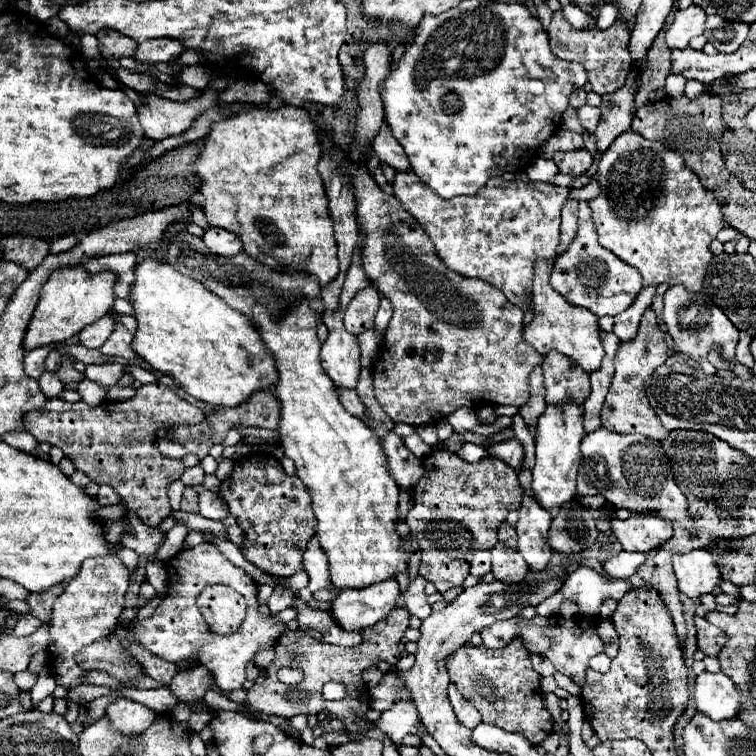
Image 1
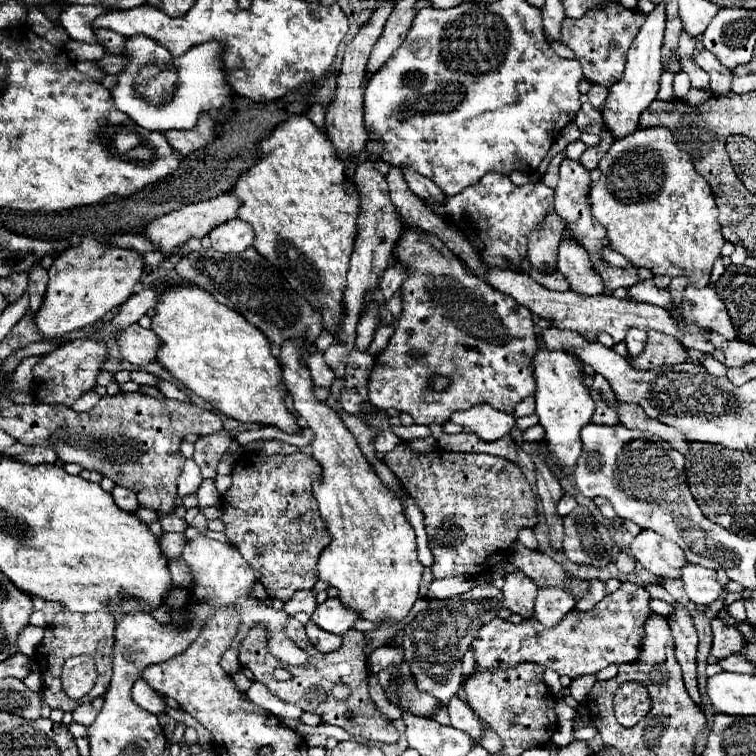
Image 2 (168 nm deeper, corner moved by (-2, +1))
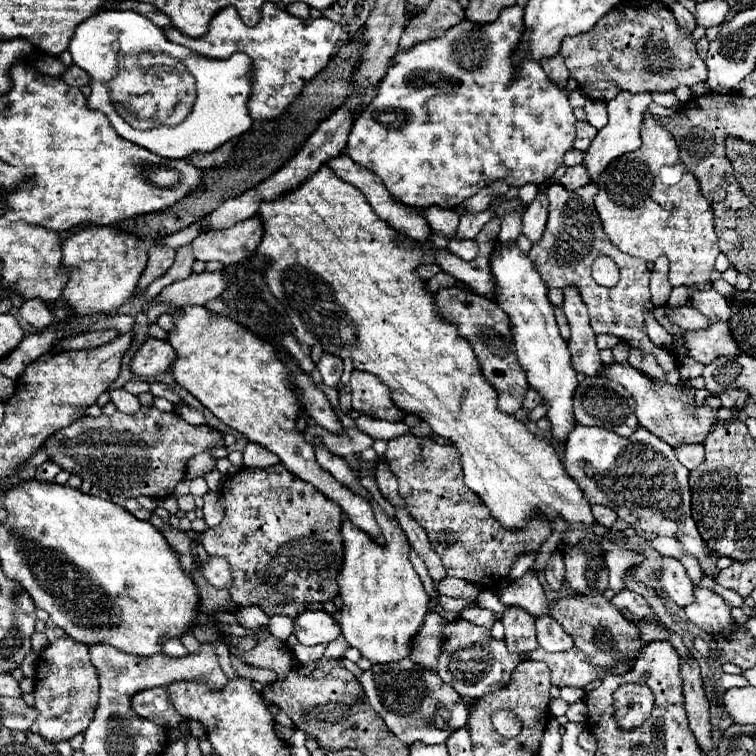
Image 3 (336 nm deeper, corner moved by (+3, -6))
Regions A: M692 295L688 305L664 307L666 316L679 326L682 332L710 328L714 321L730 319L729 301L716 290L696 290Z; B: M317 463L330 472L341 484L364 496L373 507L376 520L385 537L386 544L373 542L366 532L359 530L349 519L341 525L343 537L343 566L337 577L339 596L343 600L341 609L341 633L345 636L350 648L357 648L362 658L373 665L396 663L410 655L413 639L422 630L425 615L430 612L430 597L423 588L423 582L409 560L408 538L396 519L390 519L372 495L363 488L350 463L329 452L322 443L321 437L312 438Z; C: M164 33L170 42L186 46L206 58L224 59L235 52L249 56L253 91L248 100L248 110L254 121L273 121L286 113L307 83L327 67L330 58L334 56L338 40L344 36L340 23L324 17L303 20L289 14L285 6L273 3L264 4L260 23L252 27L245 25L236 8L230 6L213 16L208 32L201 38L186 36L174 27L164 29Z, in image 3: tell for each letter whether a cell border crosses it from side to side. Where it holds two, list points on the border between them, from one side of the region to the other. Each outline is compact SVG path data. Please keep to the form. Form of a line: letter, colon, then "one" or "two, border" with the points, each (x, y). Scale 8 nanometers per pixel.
A: two, border (688, 304), (697, 309), (711, 323)
B: one
C: one

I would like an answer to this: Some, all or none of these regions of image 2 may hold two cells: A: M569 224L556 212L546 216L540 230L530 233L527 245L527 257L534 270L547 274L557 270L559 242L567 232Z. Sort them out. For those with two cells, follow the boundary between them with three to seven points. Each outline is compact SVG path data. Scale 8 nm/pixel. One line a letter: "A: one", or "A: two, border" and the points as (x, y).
A: one

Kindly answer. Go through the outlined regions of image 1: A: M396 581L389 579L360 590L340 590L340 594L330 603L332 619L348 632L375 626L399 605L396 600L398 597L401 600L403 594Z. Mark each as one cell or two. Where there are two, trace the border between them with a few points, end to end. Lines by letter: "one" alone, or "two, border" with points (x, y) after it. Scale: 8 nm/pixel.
A: one

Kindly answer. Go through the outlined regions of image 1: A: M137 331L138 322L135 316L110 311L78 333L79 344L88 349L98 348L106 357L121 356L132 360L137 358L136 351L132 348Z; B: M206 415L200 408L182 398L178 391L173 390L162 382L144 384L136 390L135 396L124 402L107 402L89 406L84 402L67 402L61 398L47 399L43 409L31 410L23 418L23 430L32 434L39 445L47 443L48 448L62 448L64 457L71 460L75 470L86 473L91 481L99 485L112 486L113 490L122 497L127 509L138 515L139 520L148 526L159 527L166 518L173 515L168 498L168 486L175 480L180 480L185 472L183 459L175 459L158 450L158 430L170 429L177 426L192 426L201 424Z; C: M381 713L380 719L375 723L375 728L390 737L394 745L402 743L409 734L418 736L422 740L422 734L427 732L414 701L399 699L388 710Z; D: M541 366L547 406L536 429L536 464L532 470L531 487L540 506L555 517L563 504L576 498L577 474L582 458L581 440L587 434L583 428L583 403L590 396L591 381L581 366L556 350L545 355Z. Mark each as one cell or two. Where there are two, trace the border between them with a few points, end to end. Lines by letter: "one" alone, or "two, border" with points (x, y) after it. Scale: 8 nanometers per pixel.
A: two, border (119, 314), (116, 318), (114, 329), (101, 344), (100, 348)
B: one
C: one
D: two, border (547, 403), (552, 402), (555, 404), (566, 400), (582, 403)

